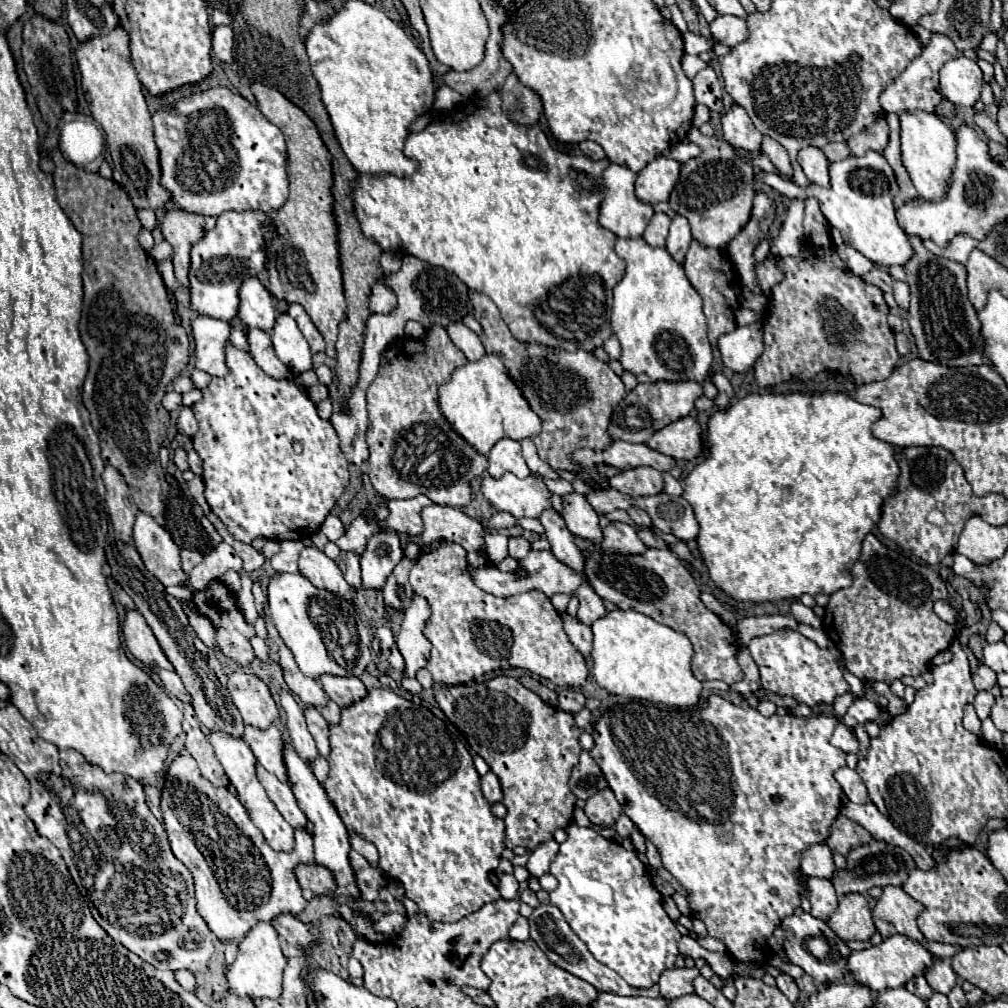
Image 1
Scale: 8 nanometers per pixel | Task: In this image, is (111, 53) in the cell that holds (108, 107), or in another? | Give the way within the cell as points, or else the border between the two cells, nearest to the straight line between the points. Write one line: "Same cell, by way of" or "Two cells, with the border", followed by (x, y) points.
Same cell, by way of (118, 104)

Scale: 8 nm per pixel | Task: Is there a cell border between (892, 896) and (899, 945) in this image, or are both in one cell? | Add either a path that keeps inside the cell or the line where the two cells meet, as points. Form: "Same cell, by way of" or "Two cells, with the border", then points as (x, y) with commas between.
Two cells, with the border (884, 939), (890, 938), (895, 934), (902, 934), (903, 936), (910, 938), (911, 940), (915, 940), (915, 942), (919, 942), (919, 944), (925, 945)

